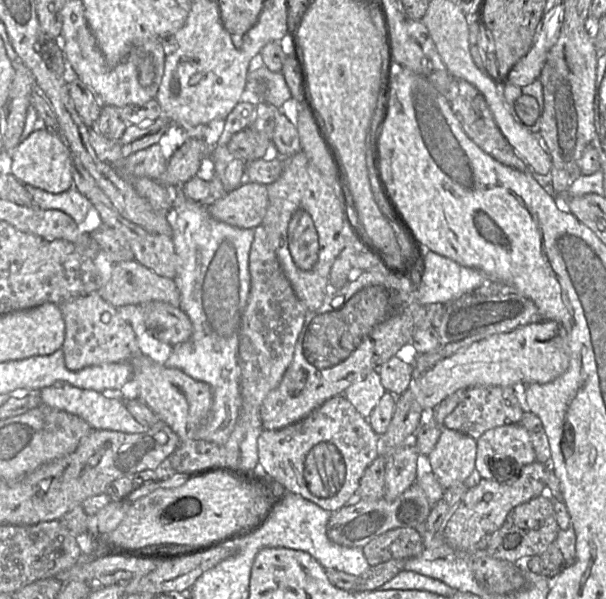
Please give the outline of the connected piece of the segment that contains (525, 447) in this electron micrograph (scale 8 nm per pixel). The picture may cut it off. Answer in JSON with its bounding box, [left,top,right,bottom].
[476,423,535,481]

